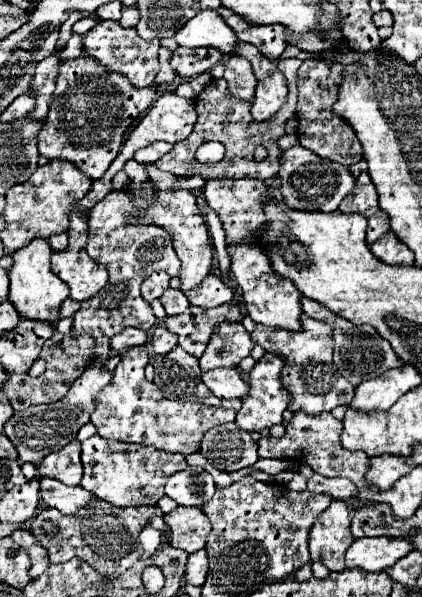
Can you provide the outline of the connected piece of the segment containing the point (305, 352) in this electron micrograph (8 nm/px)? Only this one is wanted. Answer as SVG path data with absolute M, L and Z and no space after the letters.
M301 315L301 331L287 331L279 327L257 325L251 333L251 339L259 343L265 351L281 357L285 367L281 371L281 383L291 393L289 411L305 411L309 415L317 415L321 411L331 411L337 405L349 405L355 389L353 385L337 371L333 363L333 329L315 321L309 315Z

